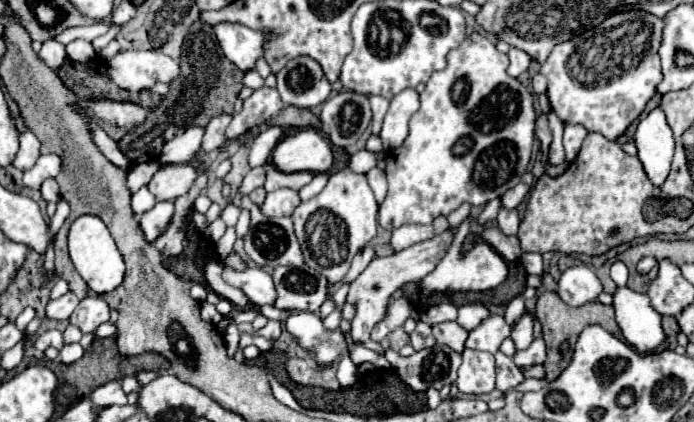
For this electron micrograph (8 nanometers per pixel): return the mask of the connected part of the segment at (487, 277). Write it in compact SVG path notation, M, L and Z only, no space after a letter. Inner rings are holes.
M469 215L462 222L456 236L454 236L454 242L450 244L450 250L446 252L446 256L438 262L438 266L424 280L418 282L420 294L424 294L424 296L430 296L430 294L442 294L442 296L446 296L446 294L456 294L456 292L484 292L484 290L496 288L496 286L500 286L504 282L504 278L508 274L506 262L504 262L504 258L490 244L482 242L482 244L476 244L468 252L462 250L463 243L470 233L473 221L473 217Z

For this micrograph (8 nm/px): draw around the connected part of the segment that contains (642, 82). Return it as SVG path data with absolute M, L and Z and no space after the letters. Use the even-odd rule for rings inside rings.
M628 10L554 46L540 72L548 78L550 106L558 118L564 124L582 124L588 132L616 140L640 116L662 80L658 56L662 26L664 20L648 12Z

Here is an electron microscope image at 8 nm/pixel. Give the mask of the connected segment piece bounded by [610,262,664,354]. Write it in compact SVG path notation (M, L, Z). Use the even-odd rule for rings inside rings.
M622 262L612 264L610 276L618 284L618 292L614 294L614 310L626 342L642 354L654 352L664 340L664 330L660 326L662 316L650 306L650 298L646 294L626 288L628 268Z

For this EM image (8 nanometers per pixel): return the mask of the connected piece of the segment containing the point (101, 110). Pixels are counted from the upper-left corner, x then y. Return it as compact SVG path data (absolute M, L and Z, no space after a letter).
M92 100L88 102L88 110L94 122L98 122L98 126L102 126L102 130L106 130L106 134L116 142L140 126L148 114L148 110L138 104L112 100Z

